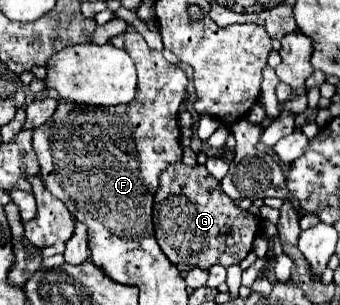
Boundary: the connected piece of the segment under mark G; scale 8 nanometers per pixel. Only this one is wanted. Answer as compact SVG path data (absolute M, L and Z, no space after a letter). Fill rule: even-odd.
M181 161L171 163L159 177L153 227L161 251L173 265L199 267L203 271L209 271L213 265L239 265L253 249L255 237L263 231L261 219L251 211L237 209L205 165L185 165Z

